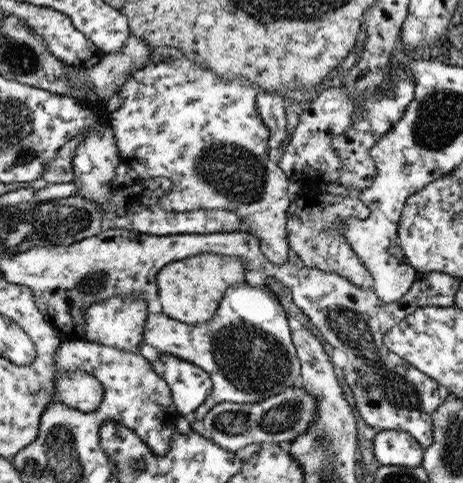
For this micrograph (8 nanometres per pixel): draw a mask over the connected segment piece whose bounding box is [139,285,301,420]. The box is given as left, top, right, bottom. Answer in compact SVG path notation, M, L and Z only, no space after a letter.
M236 285L230 286L227 290L216 314L202 325L188 326L177 322L177 320L166 316L157 302L151 303L150 310L147 312L144 340L139 346L141 355L153 362L163 352L173 354L186 362L199 366L209 374L213 382L210 395L191 414L192 419L202 420L220 402L252 405L262 402L293 386L296 378L301 374L301 360L293 345L288 316L280 302L275 299L274 294L240 294L240 292L236 292Z

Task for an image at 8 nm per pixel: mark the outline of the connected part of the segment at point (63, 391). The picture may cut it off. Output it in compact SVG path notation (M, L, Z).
M67 370L56 378L58 400L85 413L100 408L104 391L102 384L85 370Z

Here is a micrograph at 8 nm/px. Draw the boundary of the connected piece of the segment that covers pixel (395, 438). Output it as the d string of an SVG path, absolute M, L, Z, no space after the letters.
M377 431L374 456L384 466L421 466L424 447L407 432Z

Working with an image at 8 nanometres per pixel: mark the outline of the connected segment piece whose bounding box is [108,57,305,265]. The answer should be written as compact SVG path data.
M183 57L146 65L133 72L118 91L121 105L108 117L121 162L135 170L140 180L164 177L172 181L171 191L158 200L158 205L174 212L198 209L235 212L249 227L248 232L260 239L268 261L276 265L286 263L292 255L286 239L287 210L290 202L299 198L305 188L292 182L279 164L270 160L267 145L270 131L258 116L253 84L241 76L224 80Z

